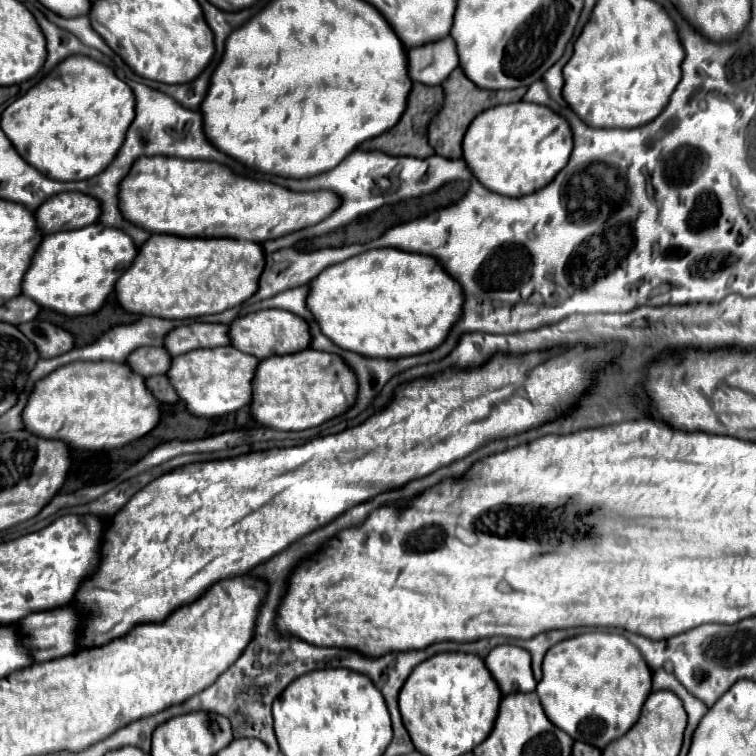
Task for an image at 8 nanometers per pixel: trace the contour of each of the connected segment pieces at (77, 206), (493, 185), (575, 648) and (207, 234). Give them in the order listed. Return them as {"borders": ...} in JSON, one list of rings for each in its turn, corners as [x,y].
{"borders":[[[[81,192],[55,194],[35,210],[35,222],[43,234],[67,228],[83,228],[95,224],[97,218],[99,202]]],[[[515,102],[481,112],[463,138],[463,160],[473,176],[491,192],[521,198],[547,186],[567,164],[573,150],[571,128],[547,106]]],[[[585,632],[551,646],[543,660],[543,678],[537,684],[537,696],[545,706],[545,716],[573,740],[605,748],[609,742],[621,738],[639,718],[641,706],[651,694],[651,670],[641,652],[623,636],[611,632]]],[[[169,156],[137,158],[129,174],[119,184],[119,210],[131,224],[153,234],[175,234],[185,238],[235,238],[263,244],[267,240],[281,238],[289,232],[307,228],[325,220],[339,206],[339,198],[333,192],[293,192],[271,182],[257,182],[233,174],[229,168],[217,162],[205,160],[181,160]]]]}

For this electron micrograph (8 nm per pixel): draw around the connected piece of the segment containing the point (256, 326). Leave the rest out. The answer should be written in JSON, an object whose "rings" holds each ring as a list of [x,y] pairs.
{"rings":[[[259,310],[259,312],[247,314],[247,316],[235,318],[229,324],[229,338],[237,350],[251,354],[259,360],[277,356],[277,354],[301,352],[303,348],[309,348],[309,340],[311,340],[305,320],[301,320],[299,316],[289,314],[285,310]]]}

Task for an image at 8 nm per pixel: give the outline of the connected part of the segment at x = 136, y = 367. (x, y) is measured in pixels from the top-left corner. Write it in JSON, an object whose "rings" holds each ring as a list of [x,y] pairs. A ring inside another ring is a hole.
{"rings":[[[137,348],[133,350],[133,354],[129,354],[127,366],[131,366],[131,370],[135,374],[141,376],[157,376],[157,374],[165,374],[169,364],[171,364],[171,356],[165,352],[165,348]]]}

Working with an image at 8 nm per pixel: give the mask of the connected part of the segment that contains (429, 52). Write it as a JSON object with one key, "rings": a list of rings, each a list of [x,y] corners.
{"rings":[[[445,36],[437,42],[409,50],[409,78],[425,86],[439,86],[459,64],[455,42]]]}

